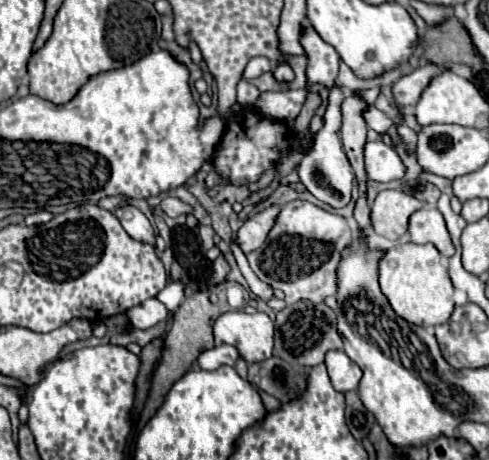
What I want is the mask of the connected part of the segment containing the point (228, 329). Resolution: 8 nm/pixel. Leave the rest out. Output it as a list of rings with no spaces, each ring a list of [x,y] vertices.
[[[244,310],[224,312],[214,324],[216,344],[234,346],[240,356],[252,364],[272,356],[274,324],[264,312],[248,314]]]

